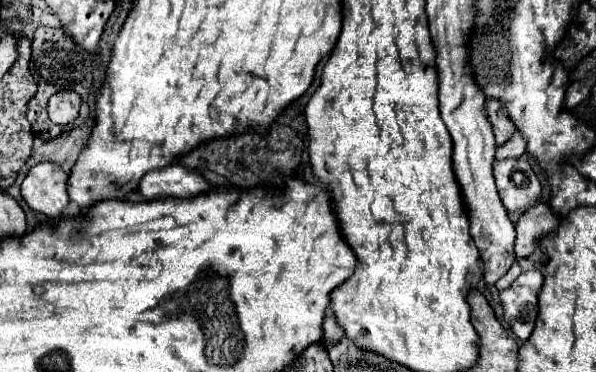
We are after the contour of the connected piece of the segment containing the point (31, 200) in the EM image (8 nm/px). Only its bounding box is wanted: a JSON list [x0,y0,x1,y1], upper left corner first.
[22,162,68,218]

